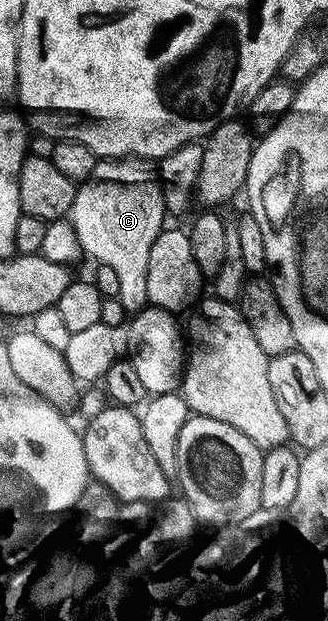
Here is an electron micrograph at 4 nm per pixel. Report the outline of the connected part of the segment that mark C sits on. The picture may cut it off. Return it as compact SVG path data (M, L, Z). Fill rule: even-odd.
M99 160L92 177L77 186L68 214L81 250L101 266L115 270L120 293L116 296L128 313L147 306L148 262L152 245L168 216L162 205L157 174L143 160Z

